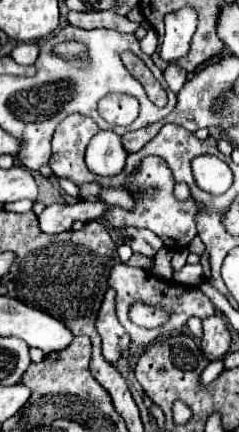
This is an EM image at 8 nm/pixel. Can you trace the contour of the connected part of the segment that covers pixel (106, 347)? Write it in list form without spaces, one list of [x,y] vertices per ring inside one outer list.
[[[112,288],[106,290],[98,318],[96,318],[96,330],[102,338],[102,356],[106,362],[116,364],[118,358],[122,356],[122,350],[128,348],[130,338],[124,332],[124,328],[120,326],[116,312],[114,312],[114,296],[116,292]]]

